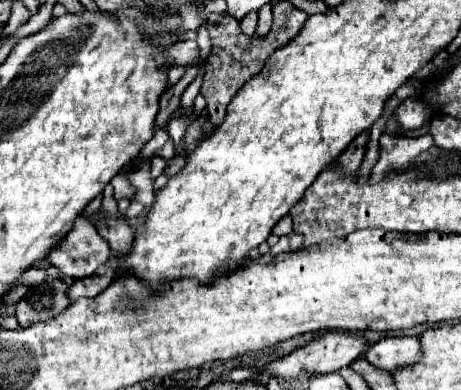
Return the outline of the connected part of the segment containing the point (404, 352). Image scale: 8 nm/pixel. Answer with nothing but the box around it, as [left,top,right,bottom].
[365,336,421,370]

